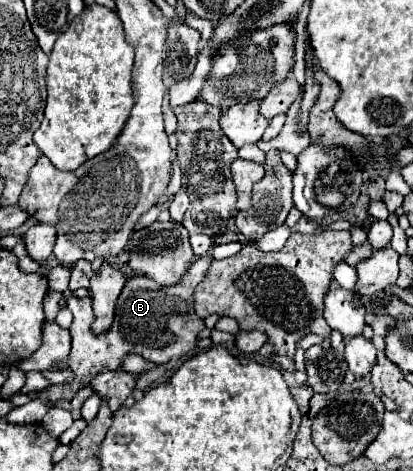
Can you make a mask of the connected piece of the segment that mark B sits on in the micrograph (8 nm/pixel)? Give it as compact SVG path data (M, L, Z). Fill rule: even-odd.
M208 253L204 257L198 257L190 271L186 273L186 279L182 279L178 285L172 287L160 287L154 285L148 277L132 277L128 279L126 287L120 293L118 305L116 305L116 317L114 325L110 327L110 333L104 333L102 337L92 337L90 325L92 325L92 301L90 297L70 297L68 309L74 315L74 321L70 325L72 333L72 349L70 349L70 369L76 373L70 385L60 387L48 387L42 391L30 393L32 397L48 399L50 403L56 403L58 399L72 399L78 389L90 383L90 379L102 371L114 371L122 365L122 357L126 353L138 353L146 361L152 363L166 363L172 359L178 359L186 353L190 353L196 347L196 337L204 329L204 319L200 319L194 311L194 291L198 283L206 277L214 257Z

